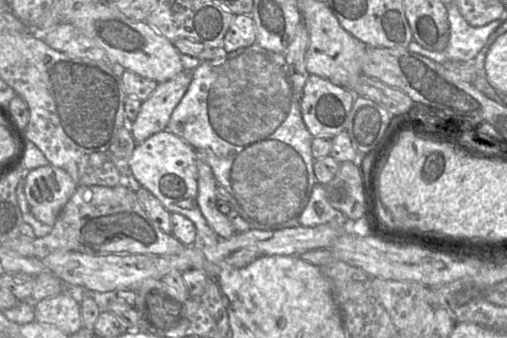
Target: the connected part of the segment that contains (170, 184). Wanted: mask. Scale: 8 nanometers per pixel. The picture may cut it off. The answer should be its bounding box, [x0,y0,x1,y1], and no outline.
[129,131,219,250]

